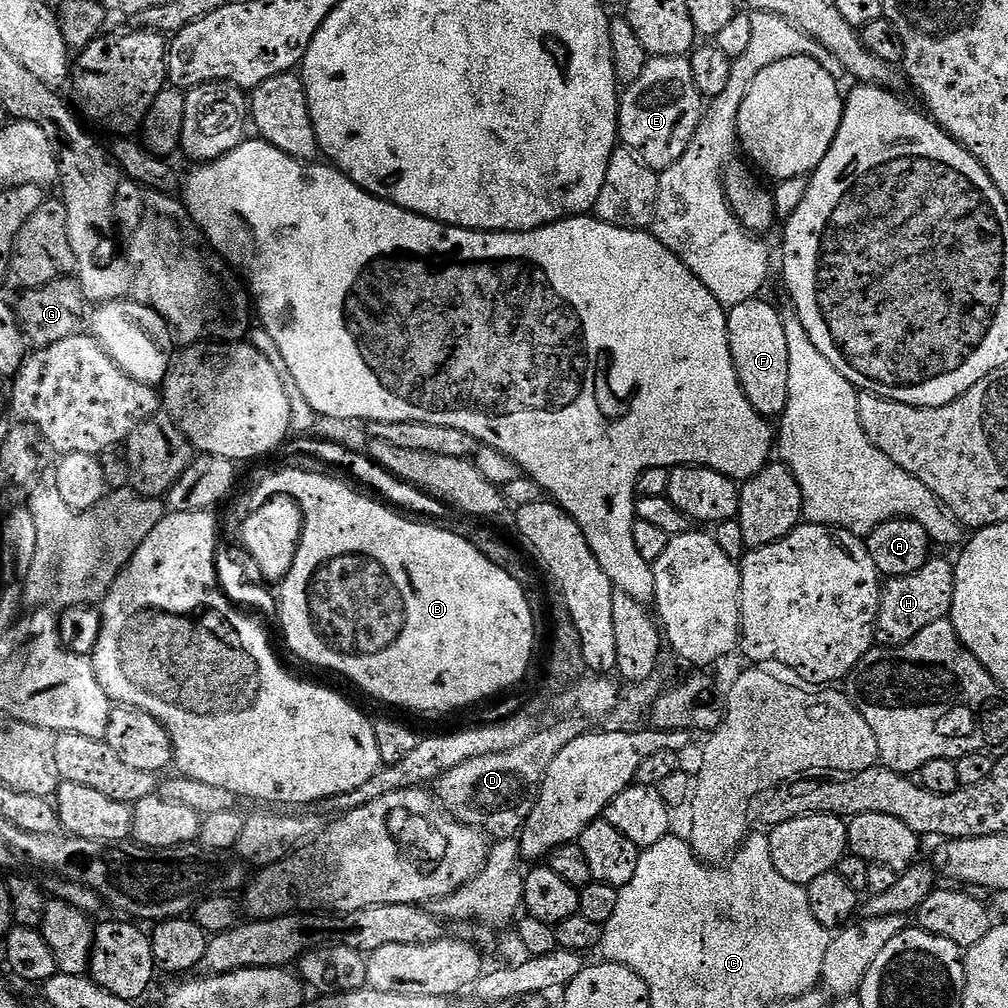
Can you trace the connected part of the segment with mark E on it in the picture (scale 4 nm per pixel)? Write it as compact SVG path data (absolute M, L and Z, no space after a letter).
M653 56L638 82L627 85L620 98L620 135L623 147L632 148L651 168L663 170L678 162L706 107L696 85L696 75L688 56Z

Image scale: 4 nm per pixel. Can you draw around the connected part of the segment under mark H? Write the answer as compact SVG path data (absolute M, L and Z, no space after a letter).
M929 558L926 566L909 576L893 576L881 587L880 609L876 615L877 645L885 648L901 648L919 632L934 622L945 619L951 613L954 598L956 570L953 561Z

